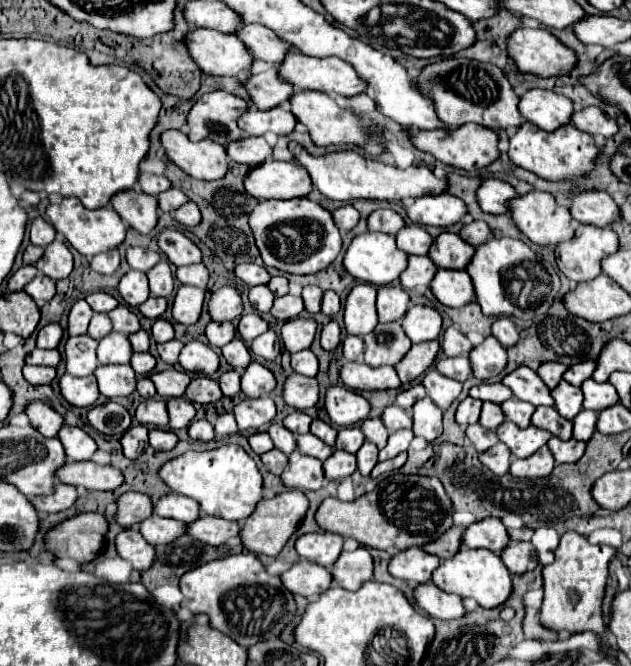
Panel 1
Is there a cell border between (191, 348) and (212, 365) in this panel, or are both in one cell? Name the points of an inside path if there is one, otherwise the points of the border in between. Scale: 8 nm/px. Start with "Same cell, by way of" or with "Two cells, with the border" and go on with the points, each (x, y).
Same cell, by way of (204, 354)

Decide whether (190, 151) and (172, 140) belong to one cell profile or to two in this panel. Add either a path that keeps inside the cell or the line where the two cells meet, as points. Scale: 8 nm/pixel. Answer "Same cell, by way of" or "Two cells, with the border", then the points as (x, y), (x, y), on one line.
Same cell, by way of (181, 143)

